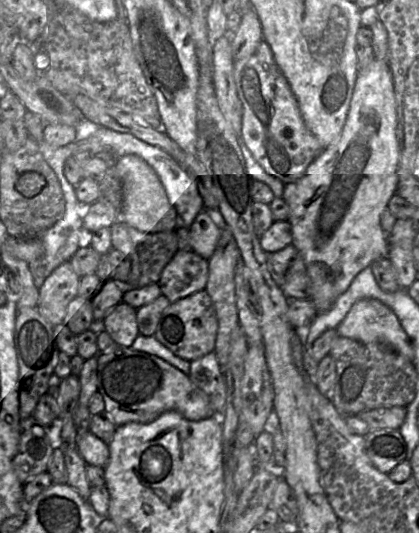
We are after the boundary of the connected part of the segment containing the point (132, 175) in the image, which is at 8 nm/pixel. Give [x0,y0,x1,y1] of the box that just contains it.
[115,154,179,233]

